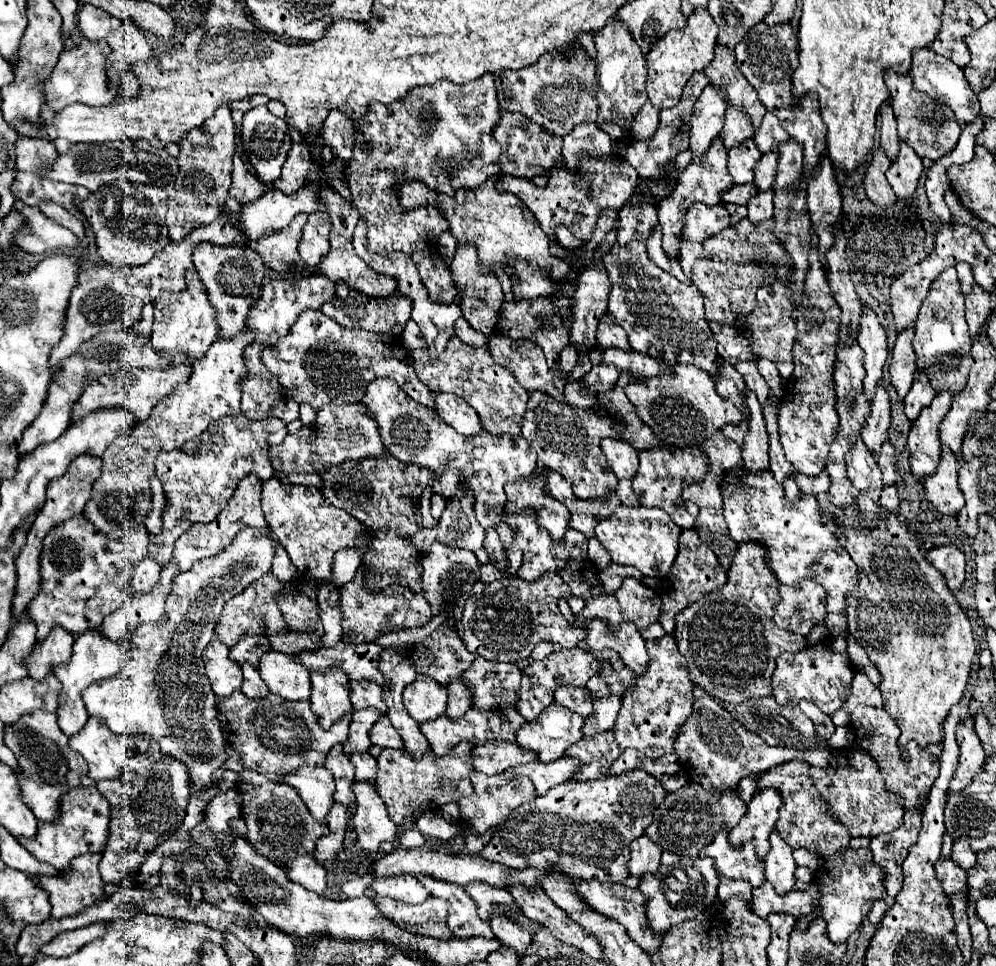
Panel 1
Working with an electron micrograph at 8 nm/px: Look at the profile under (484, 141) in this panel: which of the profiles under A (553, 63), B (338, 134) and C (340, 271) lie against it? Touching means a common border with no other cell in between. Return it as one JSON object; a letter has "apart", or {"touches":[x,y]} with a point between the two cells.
{"A":{"touches":[497,101]},"B":{"touches":[354,142]},"C":{"touches":[355,209]}}

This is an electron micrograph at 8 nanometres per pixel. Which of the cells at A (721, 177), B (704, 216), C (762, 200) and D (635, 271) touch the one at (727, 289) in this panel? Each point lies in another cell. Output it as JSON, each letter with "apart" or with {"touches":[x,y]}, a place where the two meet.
{"A":{"touches":[679,248]},"B":{"touches":[708,238]},"C":{"touches":[759,221]},"D":{"touches":[703,301]}}

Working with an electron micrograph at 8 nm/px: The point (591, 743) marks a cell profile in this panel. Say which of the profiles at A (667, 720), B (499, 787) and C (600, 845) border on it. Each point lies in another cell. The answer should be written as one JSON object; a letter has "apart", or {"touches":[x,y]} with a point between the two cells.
{"A":{"touches":[615,740]},"B":"apart","C":{"touches":[590,779]}}

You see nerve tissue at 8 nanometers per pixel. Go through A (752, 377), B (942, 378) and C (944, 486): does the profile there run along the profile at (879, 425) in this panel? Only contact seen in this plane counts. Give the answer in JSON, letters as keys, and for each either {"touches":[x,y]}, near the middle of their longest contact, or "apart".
{"A":"apart","B":"apart","C":"apart"}

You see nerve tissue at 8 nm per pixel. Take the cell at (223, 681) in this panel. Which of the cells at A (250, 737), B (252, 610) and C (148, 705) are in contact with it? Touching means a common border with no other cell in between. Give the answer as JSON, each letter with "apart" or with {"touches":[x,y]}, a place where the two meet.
{"A":{"touches":[228,695]},"B":{"touches":[221,642]},"C":{"touches":[204,668]}}

